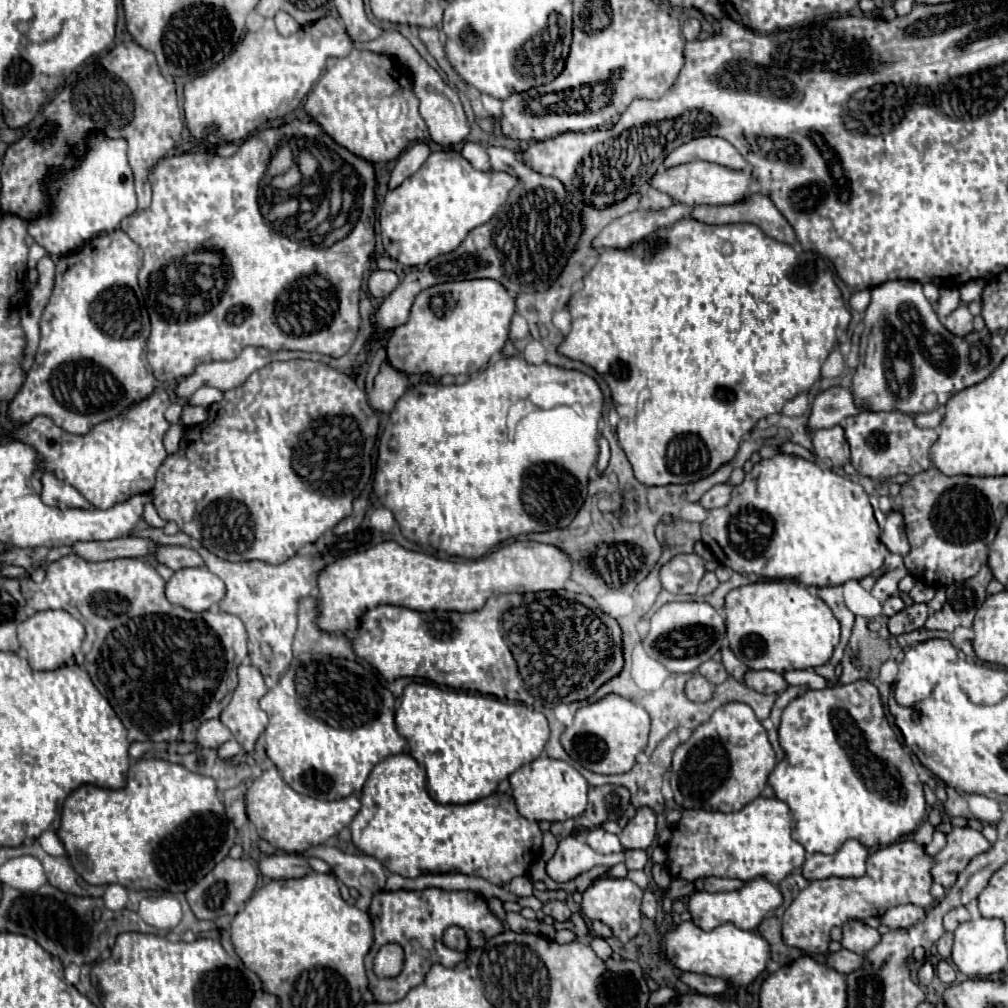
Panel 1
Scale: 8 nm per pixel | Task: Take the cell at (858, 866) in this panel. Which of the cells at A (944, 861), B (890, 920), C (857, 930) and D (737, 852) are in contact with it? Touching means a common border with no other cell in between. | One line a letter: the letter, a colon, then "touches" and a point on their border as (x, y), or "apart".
A: apart
B: apart
C: apart
D: touches (803, 862)

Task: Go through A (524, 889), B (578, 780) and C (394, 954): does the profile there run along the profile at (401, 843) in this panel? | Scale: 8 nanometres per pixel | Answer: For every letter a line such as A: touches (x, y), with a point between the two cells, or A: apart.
A: touches (516, 876)
B: touches (519, 812)
C: apart

